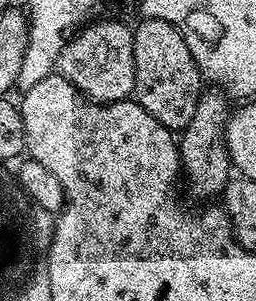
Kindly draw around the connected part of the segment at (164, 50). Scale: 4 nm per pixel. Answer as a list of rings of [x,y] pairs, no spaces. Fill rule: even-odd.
[[[147,18],[141,22],[139,27],[133,28],[132,57],[136,69],[133,98],[149,115],[156,117],[160,125],[169,131],[181,133],[192,121],[198,96],[204,90],[202,72],[198,70],[184,37],[172,24]]]

